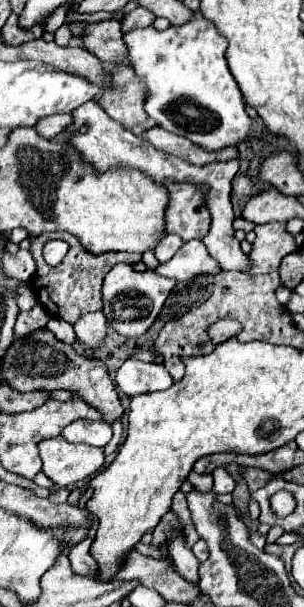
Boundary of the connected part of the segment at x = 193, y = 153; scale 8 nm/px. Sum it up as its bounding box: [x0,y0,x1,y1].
[142,126,238,166]

